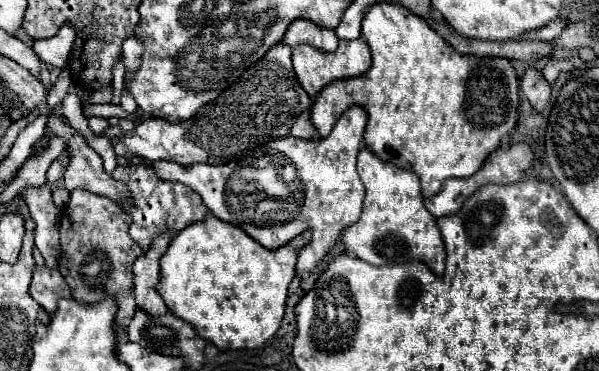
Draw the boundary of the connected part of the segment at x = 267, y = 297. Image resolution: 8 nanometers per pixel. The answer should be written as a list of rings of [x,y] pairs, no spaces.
[[[211,212],[199,220],[183,228],[169,244],[167,252],[161,256],[161,280],[155,290],[165,300],[167,308],[181,320],[189,322],[197,334],[213,342],[221,350],[241,350],[241,348],[259,348],[267,342],[277,328],[281,326],[287,288],[295,276],[295,260],[299,250],[307,244],[309,234],[303,234],[279,250],[267,250],[259,246],[251,236],[247,236],[237,226],[215,218]]]

